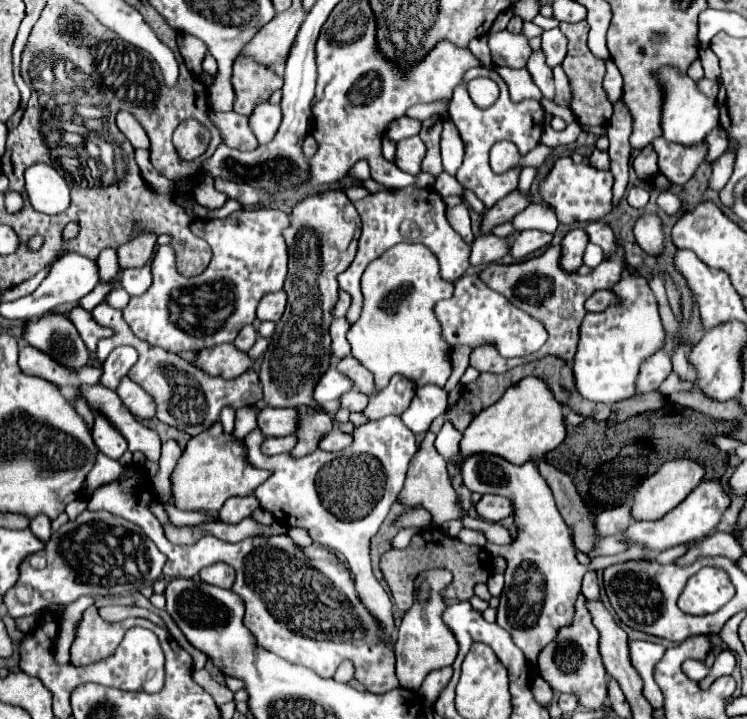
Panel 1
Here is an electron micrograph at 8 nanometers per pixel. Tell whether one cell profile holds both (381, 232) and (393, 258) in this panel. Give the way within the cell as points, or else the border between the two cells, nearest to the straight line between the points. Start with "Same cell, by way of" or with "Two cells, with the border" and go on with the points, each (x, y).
Two cells, with the border (361, 281), (366, 267), (372, 261), (378, 259), (382, 253), (394, 247), (394, 245), (403, 242), (419, 243), (425, 245), (433, 253)

